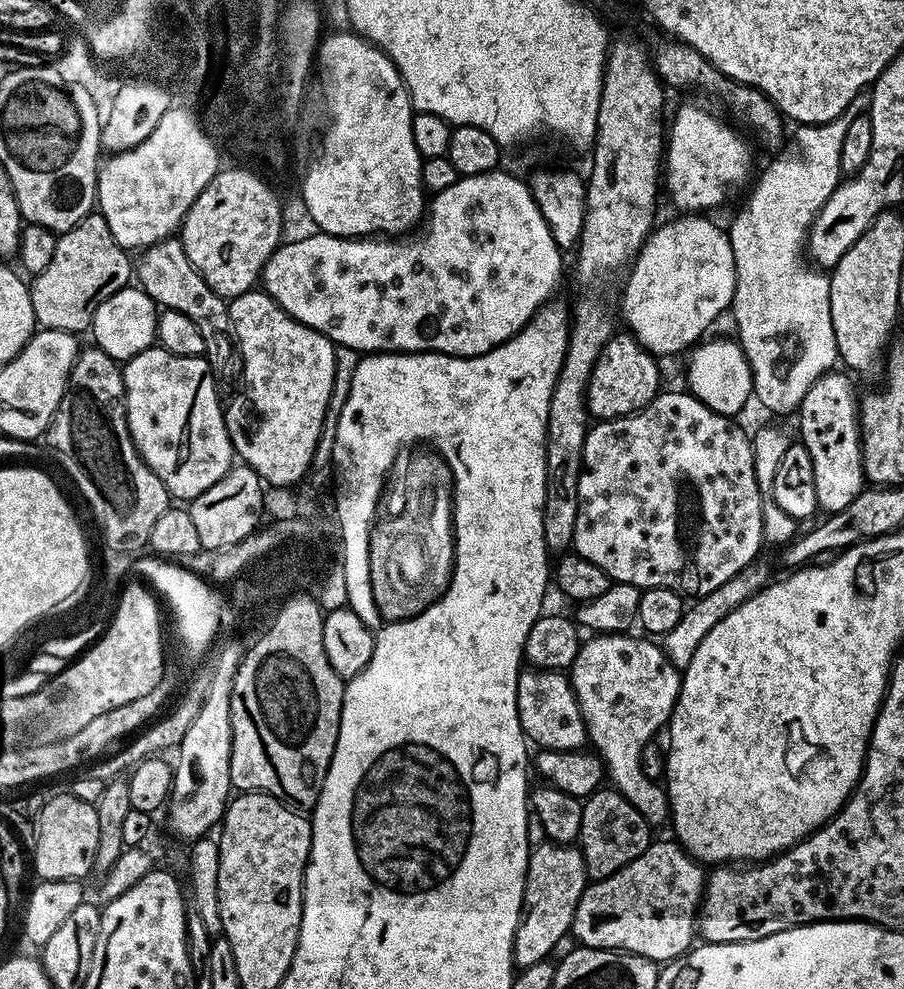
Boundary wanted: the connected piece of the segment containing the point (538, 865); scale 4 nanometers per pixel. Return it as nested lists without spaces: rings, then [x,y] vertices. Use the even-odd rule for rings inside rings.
[[[543,843],[537,848],[535,845],[528,854],[524,906],[512,947],[512,963],[517,969],[529,968],[553,955],[551,952],[563,942],[564,935],[567,937],[571,933],[578,902],[590,883],[579,847]]]

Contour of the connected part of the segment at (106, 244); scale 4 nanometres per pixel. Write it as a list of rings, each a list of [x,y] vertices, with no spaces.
[[[93,210],[69,232],[59,233],[50,266],[35,273],[33,280],[36,281],[30,284],[37,325],[73,334],[87,333],[94,310],[98,310],[110,294],[129,287],[134,264],[128,261],[128,256],[126,249],[114,242],[114,234],[110,234],[110,226],[106,226],[106,218],[99,211]]]

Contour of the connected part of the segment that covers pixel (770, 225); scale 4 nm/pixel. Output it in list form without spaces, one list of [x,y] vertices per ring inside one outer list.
[[[865,90],[830,123],[801,125],[796,130],[796,152],[772,161],[763,170],[746,207],[728,226],[736,274],[736,293],[732,295],[730,316],[736,319],[735,335],[752,371],[755,403],[760,403],[768,412],[795,413],[802,398],[806,398],[806,390],[837,363],[834,322],[830,322],[830,282],[825,273],[806,259],[806,245],[814,218],[842,182],[841,154],[847,127],[854,118],[865,115],[871,106],[872,93]]]

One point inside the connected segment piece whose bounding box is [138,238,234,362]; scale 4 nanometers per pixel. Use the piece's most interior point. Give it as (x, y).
(169, 278)

